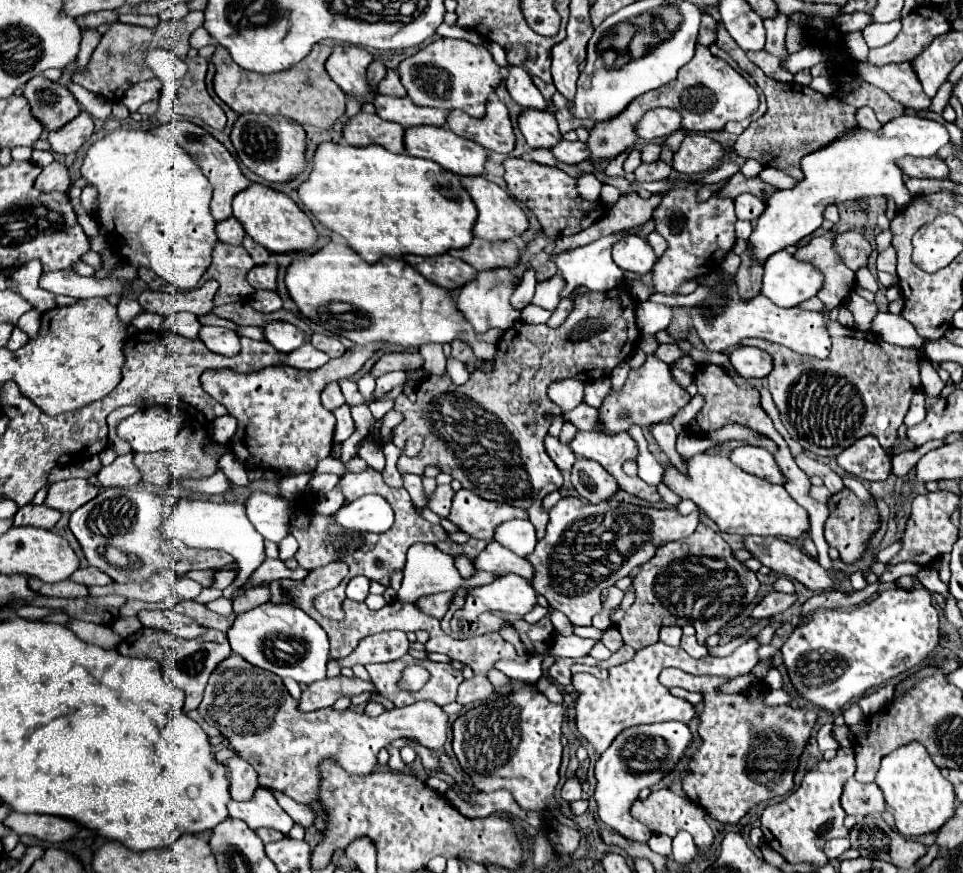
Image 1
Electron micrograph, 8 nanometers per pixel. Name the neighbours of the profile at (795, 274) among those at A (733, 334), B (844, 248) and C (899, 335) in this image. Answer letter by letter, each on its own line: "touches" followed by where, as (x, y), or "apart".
A: touches (775, 303)
B: apart
C: apart

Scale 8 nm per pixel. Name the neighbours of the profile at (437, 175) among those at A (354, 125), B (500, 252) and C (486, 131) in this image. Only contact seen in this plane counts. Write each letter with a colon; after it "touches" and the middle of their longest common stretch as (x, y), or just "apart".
A: touches (373, 144)
B: touches (464, 247)
C: apart

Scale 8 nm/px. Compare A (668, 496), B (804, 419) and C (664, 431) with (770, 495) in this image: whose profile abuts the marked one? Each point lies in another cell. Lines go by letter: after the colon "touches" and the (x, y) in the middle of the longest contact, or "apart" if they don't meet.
A: touches (673, 491)
B: apart
C: touches (679, 470)

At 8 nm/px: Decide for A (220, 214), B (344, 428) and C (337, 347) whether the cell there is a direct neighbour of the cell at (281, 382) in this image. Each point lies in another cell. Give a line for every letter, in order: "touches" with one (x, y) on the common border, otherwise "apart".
A: apart
B: touches (334, 426)
C: touches (339, 356)

